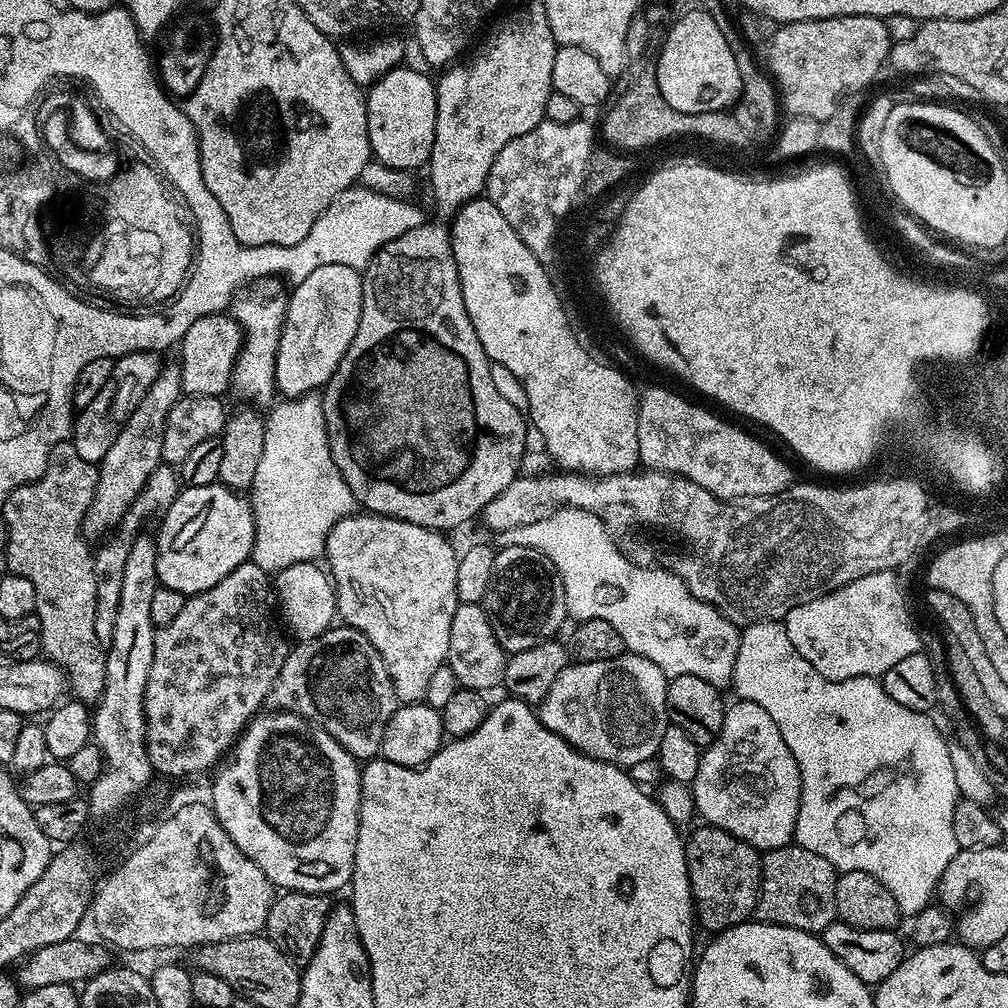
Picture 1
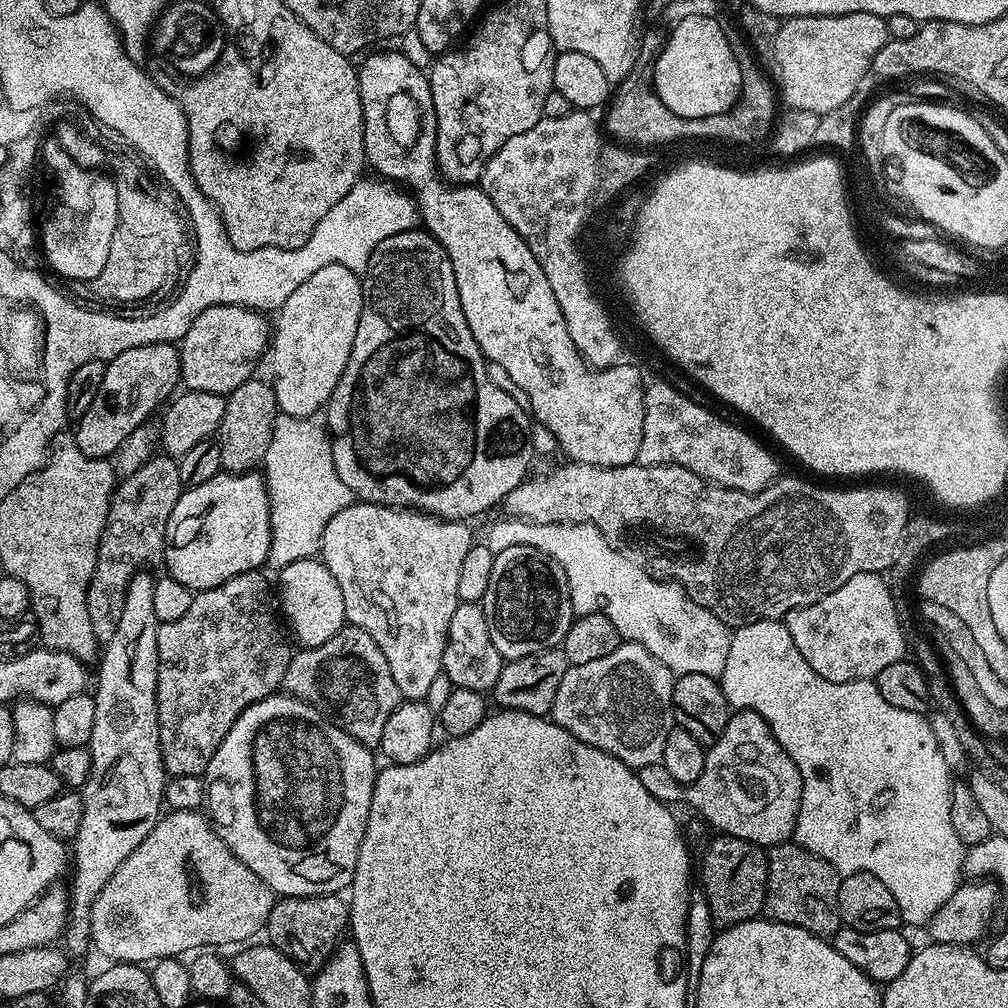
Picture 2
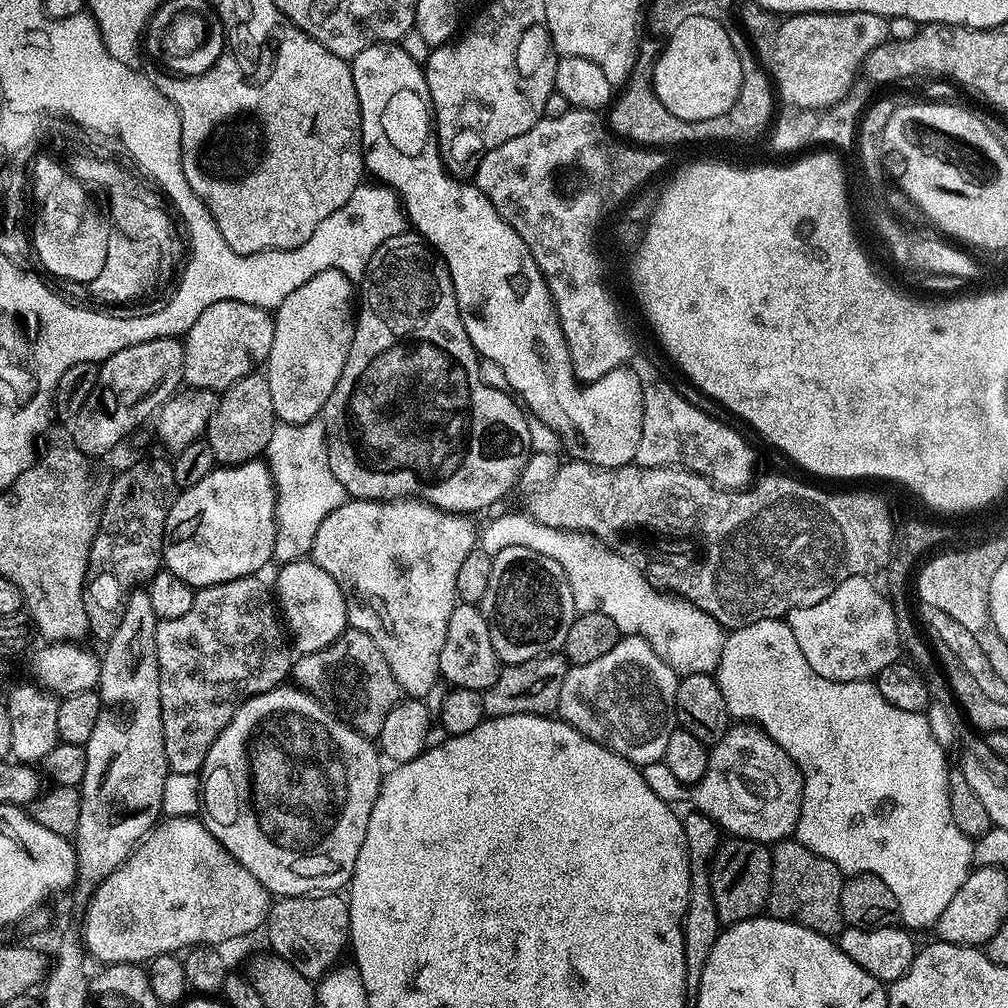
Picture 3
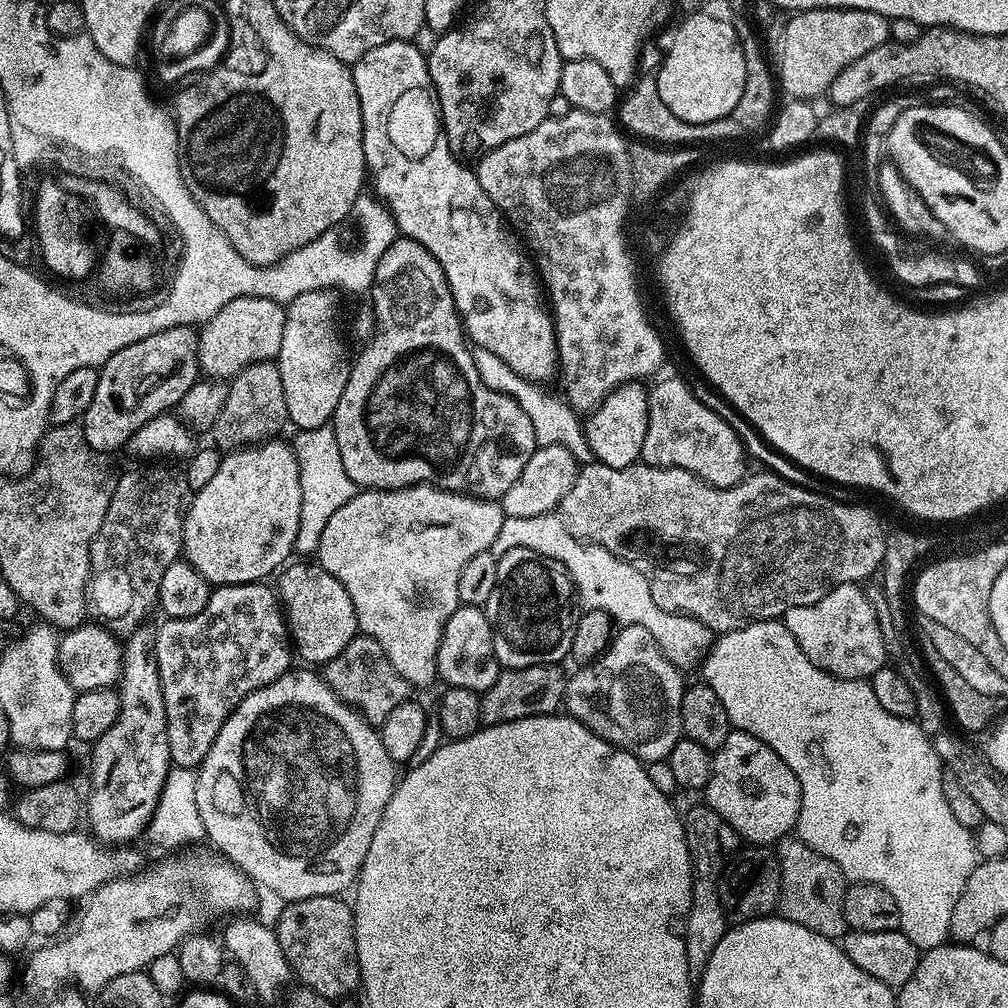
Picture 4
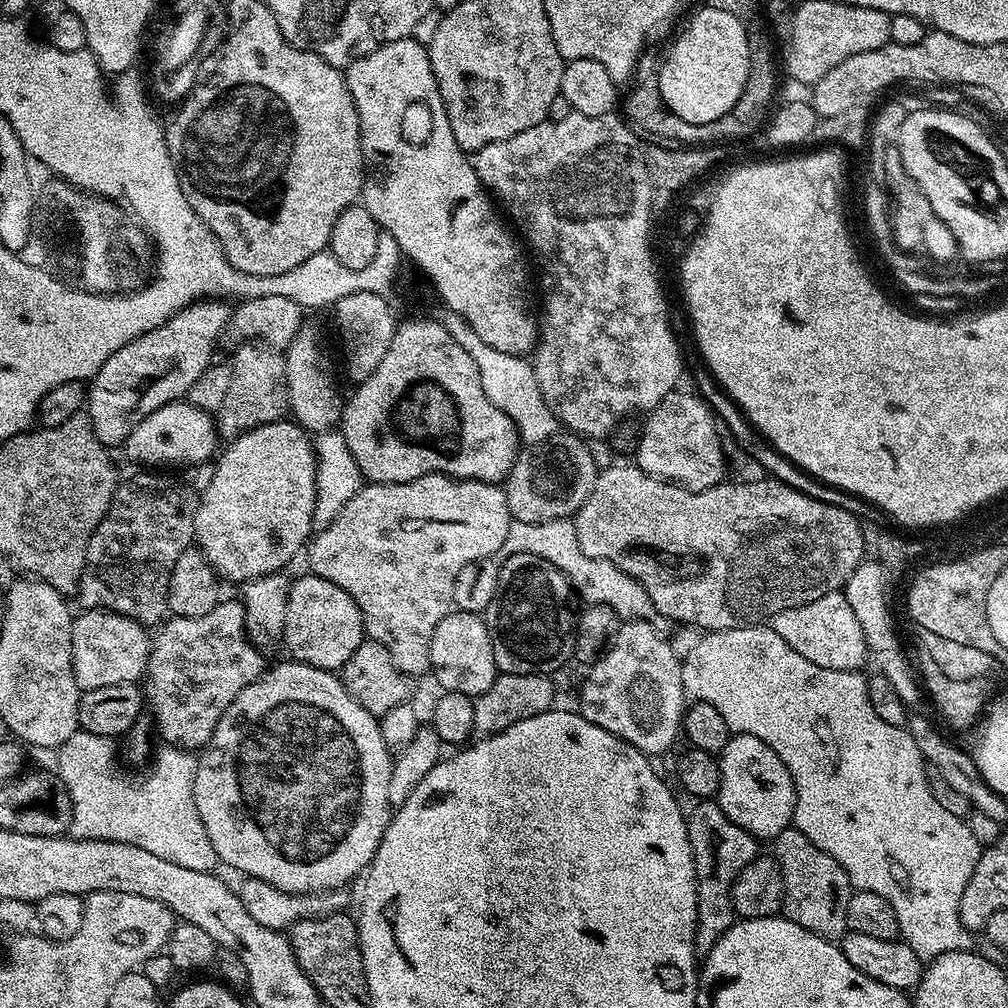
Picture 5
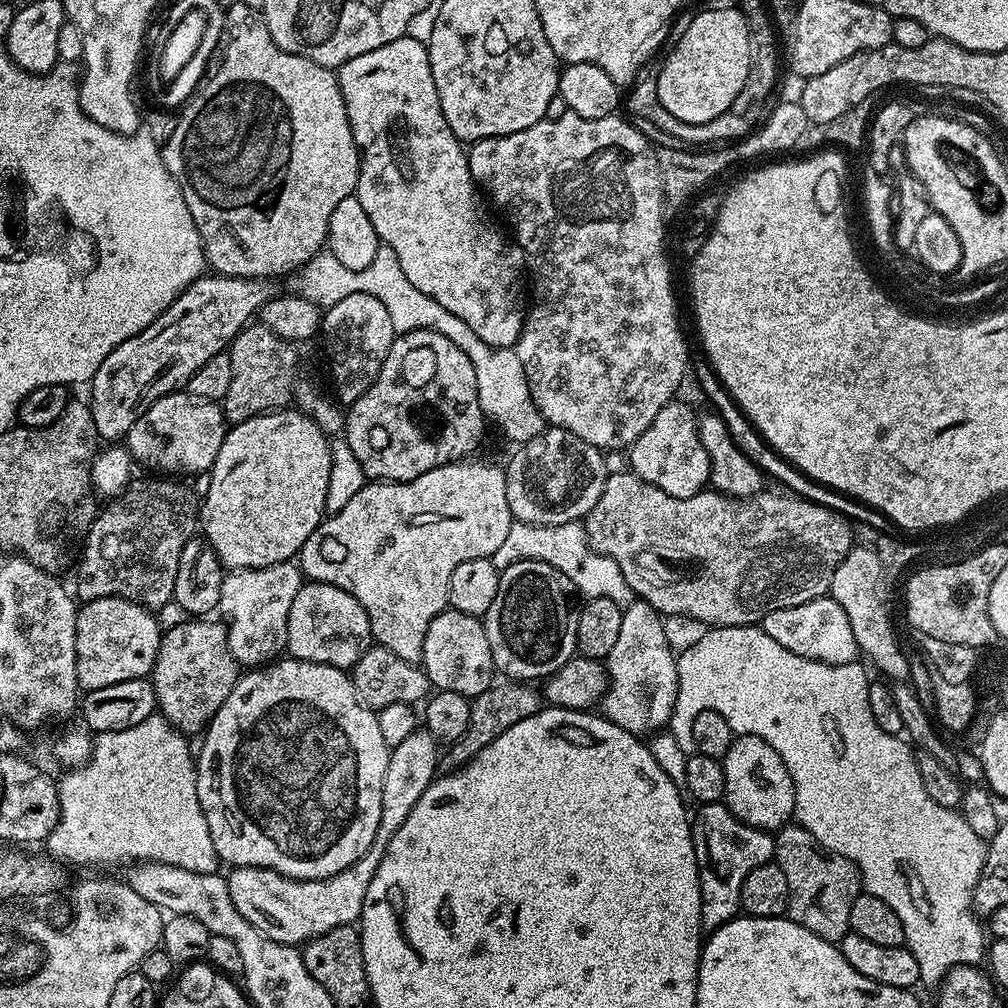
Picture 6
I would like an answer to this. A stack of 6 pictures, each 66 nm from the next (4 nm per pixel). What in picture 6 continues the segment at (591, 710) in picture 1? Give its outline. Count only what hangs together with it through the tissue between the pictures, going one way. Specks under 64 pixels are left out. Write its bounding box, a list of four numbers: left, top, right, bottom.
[602,598,678,737]

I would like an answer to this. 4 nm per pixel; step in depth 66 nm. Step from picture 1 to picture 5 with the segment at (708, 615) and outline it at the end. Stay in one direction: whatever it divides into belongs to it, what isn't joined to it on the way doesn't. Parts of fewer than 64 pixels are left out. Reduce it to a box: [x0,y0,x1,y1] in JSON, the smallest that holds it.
[499,519,658,622]

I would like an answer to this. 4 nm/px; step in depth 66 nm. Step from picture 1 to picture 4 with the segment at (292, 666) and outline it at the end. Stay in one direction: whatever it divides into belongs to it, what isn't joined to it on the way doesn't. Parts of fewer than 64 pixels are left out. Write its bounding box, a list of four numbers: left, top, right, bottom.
[322,634,410,726]

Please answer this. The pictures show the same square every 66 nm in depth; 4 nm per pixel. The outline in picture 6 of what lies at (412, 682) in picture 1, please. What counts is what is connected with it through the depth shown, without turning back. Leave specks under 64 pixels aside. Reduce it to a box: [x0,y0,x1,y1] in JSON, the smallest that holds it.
[298,458,514,662]

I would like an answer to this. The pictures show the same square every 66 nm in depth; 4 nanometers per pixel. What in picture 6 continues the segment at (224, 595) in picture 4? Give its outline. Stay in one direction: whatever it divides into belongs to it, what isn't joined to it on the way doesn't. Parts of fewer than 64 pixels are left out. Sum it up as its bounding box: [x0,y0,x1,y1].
[150,618,241,734]

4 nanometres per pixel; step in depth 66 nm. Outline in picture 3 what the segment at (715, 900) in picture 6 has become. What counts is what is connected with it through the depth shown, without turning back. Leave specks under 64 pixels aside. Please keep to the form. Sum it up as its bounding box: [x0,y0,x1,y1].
[683,810,722,1002]

